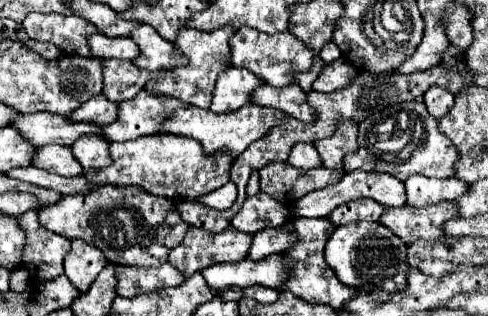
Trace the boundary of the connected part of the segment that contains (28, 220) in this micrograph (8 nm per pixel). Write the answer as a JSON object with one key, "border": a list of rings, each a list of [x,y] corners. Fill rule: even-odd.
{"border":[[[28,210],[20,216],[20,226],[26,230],[26,246],[22,266],[34,282],[46,282],[64,274],[64,254],[70,250],[70,240],[40,226],[38,210]]]}

